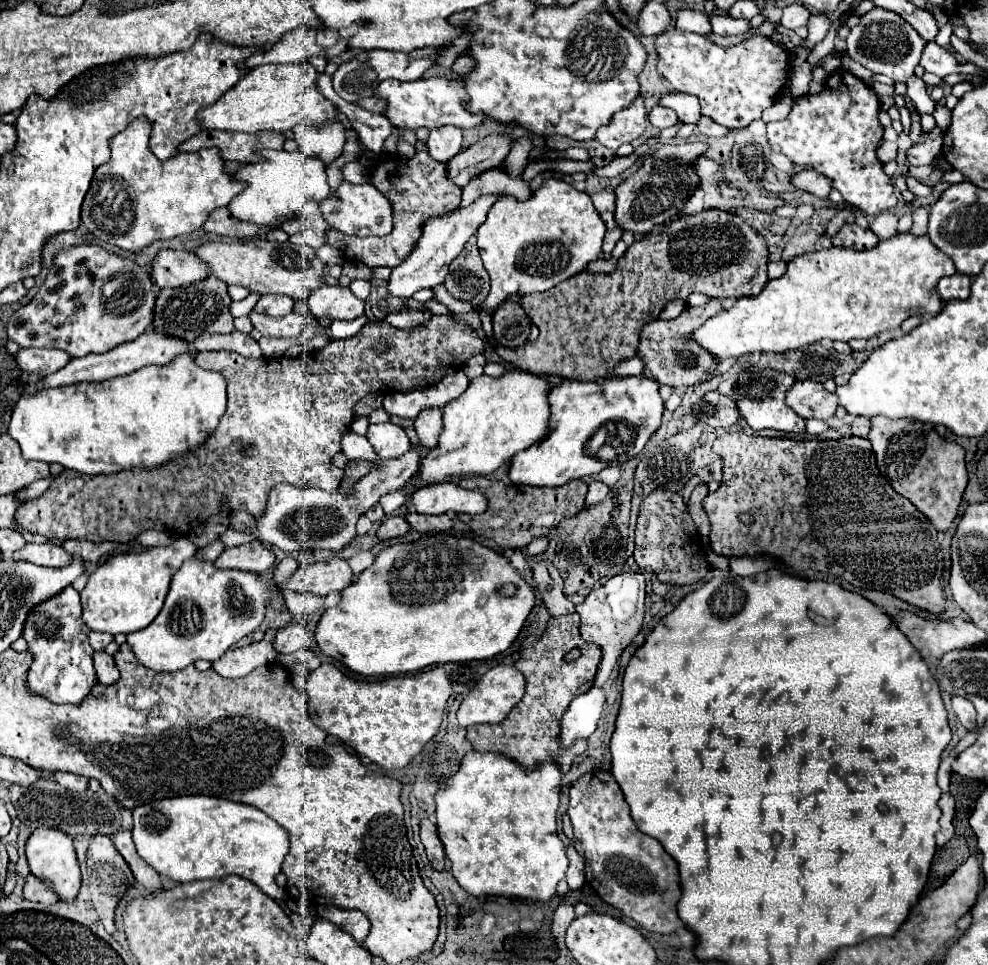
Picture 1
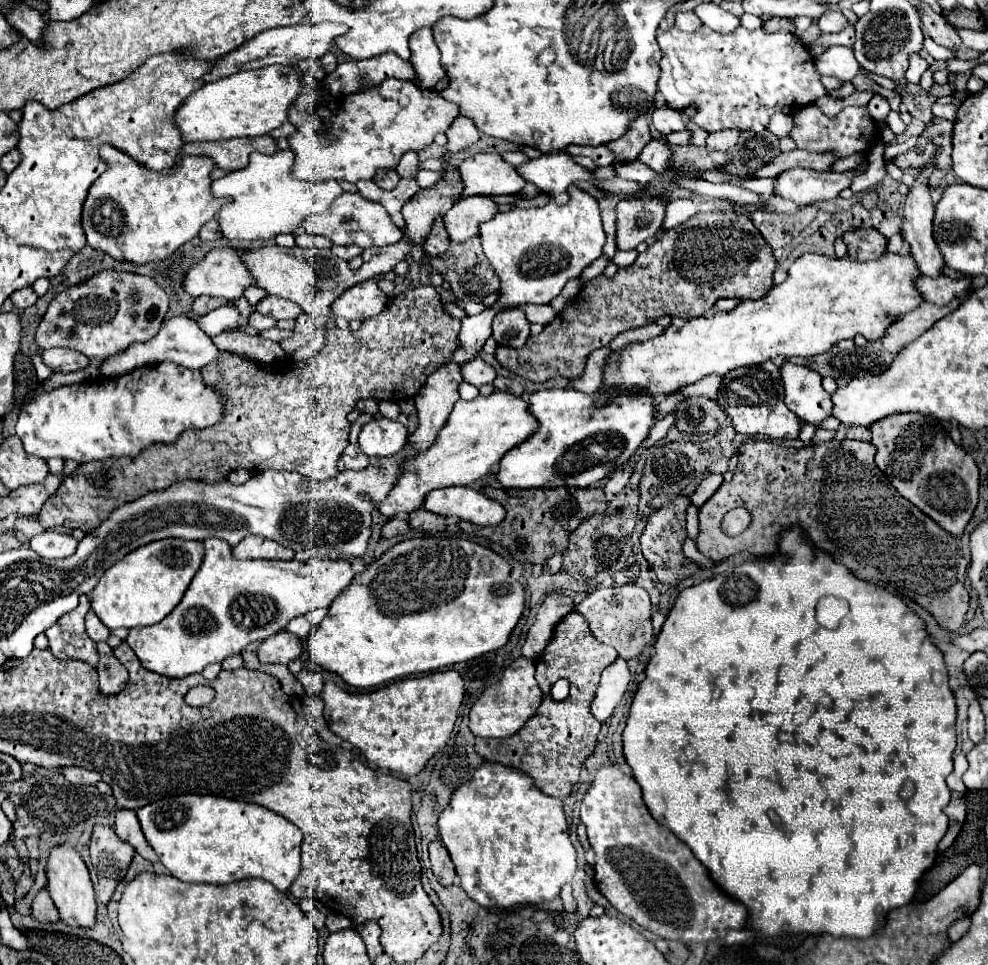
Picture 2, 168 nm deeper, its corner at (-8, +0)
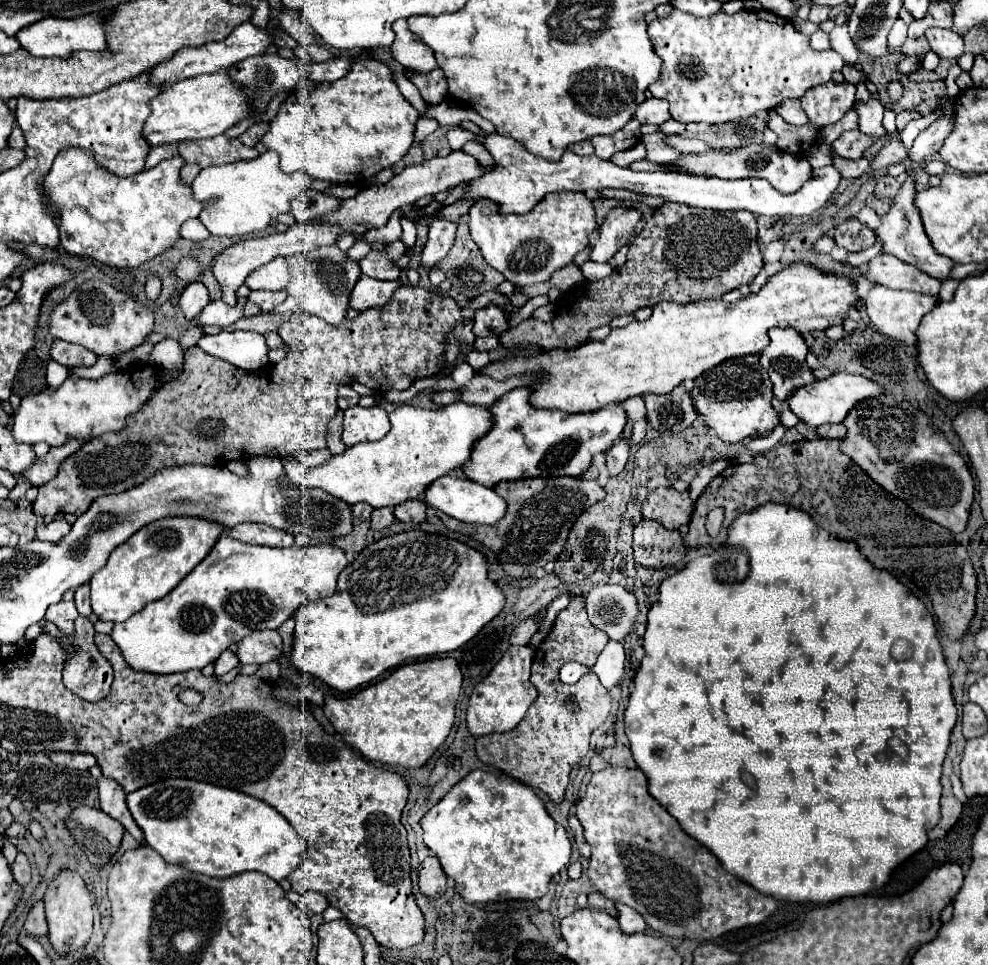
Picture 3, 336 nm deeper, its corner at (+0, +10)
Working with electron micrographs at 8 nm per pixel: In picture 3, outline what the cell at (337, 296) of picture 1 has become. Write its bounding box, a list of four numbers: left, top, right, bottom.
[349,276,401,310]

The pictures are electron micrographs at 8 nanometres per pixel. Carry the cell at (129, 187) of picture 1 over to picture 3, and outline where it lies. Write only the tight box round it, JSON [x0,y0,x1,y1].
[45,148,201,268]

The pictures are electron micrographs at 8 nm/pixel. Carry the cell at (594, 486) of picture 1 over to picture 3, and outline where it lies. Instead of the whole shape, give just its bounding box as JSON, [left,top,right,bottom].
[607,436,631,476]

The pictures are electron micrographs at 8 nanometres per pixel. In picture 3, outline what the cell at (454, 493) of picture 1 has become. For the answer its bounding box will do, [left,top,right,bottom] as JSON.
[425,476,505,524]

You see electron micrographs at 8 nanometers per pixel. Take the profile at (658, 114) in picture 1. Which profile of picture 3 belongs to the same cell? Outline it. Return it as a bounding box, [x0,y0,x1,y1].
[635,98,671,126]

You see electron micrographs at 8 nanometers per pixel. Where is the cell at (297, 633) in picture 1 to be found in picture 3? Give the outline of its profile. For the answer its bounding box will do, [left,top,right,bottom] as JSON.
[237,630,283,664]

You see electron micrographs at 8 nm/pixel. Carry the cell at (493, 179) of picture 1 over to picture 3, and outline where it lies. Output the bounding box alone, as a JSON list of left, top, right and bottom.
[421,218,457,268]

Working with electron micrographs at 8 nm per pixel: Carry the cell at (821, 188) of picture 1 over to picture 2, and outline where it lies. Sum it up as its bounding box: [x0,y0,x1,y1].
[773,162,867,206]

